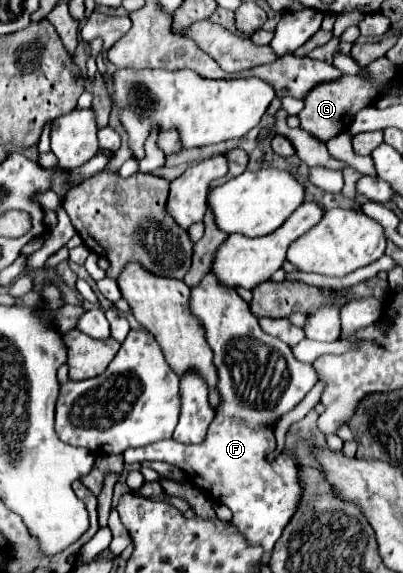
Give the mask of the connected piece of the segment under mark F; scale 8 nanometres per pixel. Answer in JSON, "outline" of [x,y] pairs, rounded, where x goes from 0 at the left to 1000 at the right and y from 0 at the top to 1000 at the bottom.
{"outline":[[[514,478],[509,489],[499,489],[499,496],[474,506],[474,541],[489,555],[499,555],[514,576],[514,597],[533,618],[529,628],[543,646],[543,684],[553,691],[548,712],[533,723],[529,736],[519,740],[509,768],[499,775],[464,778],[434,768],[404,768],[350,782],[320,782],[305,789],[310,810],[395,803],[449,817],[474,841],[484,841],[509,859],[529,862],[538,876],[558,880],[578,894],[578,914],[588,914],[598,928],[608,928],[618,946],[648,949],[658,963],[672,963],[707,914],[722,908],[727,894],[737,890],[737,880],[747,869],[747,845],[737,838],[732,803],[707,792],[687,792],[672,806],[663,803],[663,796],[687,782],[677,747],[707,719],[727,716],[757,695],[757,688],[782,674],[792,656],[777,635],[752,635],[732,628],[732,621],[722,618],[722,607],[707,597],[658,583],[643,572],[638,551],[623,545],[618,531],[588,510],[548,510],[529,482]]]}

